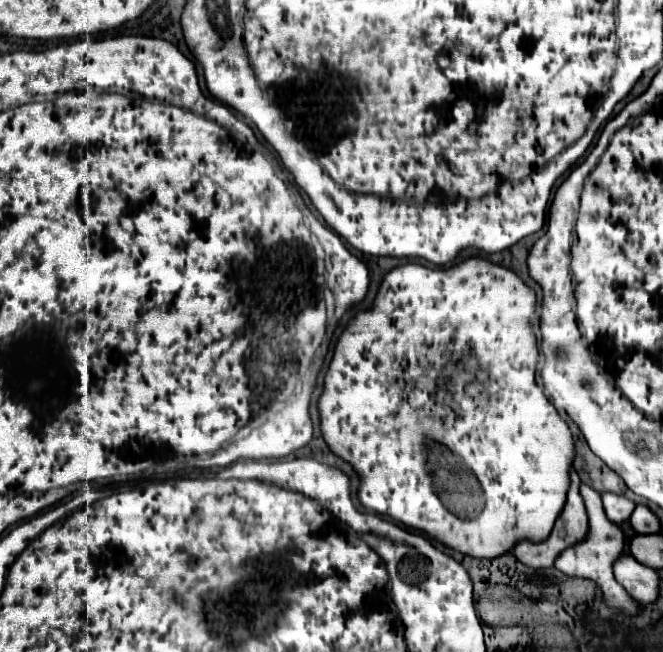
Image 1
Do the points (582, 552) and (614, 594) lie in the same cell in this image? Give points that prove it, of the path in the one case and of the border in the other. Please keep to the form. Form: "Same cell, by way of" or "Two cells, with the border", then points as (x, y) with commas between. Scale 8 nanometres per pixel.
Same cell, by way of (600, 572)

